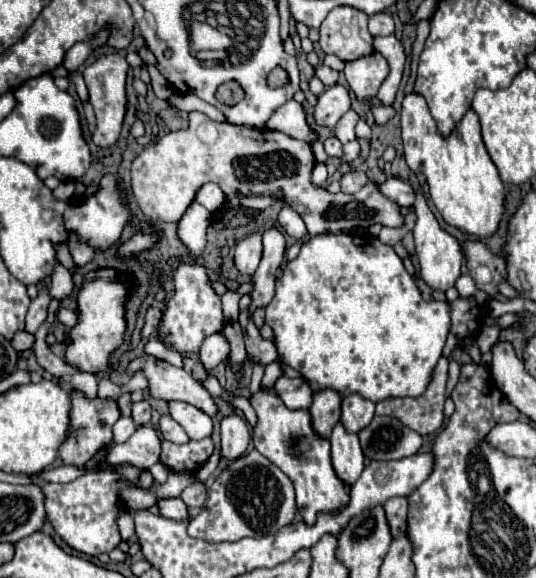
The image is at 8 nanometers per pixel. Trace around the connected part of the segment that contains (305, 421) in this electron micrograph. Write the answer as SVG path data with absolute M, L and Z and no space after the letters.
M259 390L251 404L259 416L257 426L253 428L255 448L269 458L275 466L279 466L295 484L297 508L307 524L317 520L319 512L337 512L349 502L349 488L337 478L331 466L329 442L319 438L311 428L311 416L307 410L289 410L279 396L271 390Z

